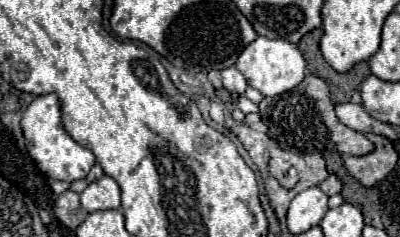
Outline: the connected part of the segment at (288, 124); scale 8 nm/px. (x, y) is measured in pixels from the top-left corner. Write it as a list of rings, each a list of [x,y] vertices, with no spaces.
[[[308,74],[302,80],[302,84],[298,84],[290,92],[284,92],[274,98],[264,98],[260,102],[260,116],[268,124],[270,138],[274,138],[274,142],[278,142],[278,146],[282,146],[282,150],[290,150],[294,154],[336,150],[340,154],[364,156],[376,148],[374,142],[370,142],[364,134],[344,126],[336,118],[328,84],[322,78],[312,76],[312,74]]]

